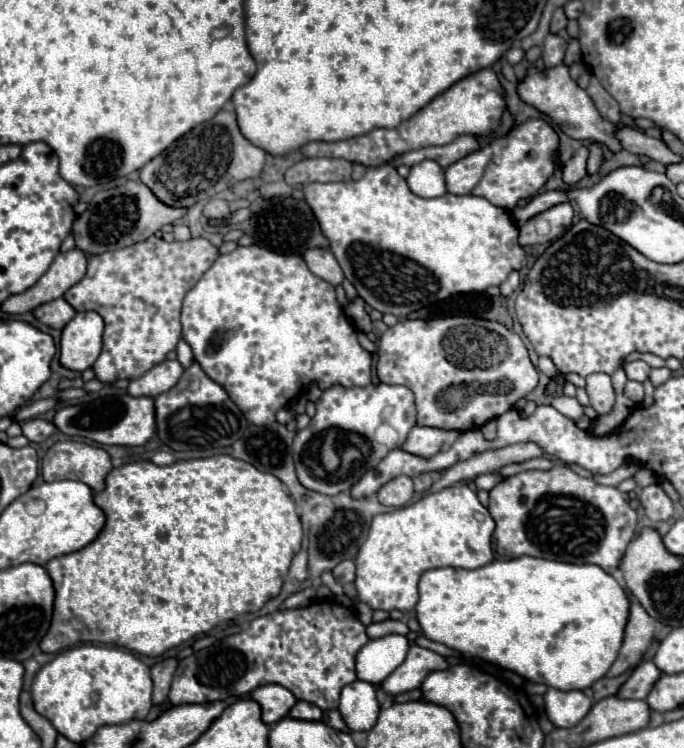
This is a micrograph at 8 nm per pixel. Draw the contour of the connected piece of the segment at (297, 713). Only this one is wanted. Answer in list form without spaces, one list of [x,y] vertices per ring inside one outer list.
[[[296,702],[290,710],[292,718],[300,718],[300,720],[320,720],[322,718],[322,710],[310,702]]]

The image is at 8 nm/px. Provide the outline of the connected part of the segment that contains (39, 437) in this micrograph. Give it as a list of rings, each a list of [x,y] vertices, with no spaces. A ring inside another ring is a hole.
[[[32,418],[20,424],[22,426],[22,434],[30,440],[30,442],[44,442],[52,432],[54,432],[54,424],[40,420],[40,418]]]

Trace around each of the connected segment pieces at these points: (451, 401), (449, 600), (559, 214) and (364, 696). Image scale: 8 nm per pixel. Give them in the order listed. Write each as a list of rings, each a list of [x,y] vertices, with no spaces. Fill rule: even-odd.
[[[450,316],[438,320],[404,320],[388,328],[378,340],[376,372],[382,384],[408,386],[416,398],[418,426],[440,430],[474,430],[488,420],[512,410],[520,398],[526,398],[538,384],[538,370],[530,362],[528,350],[518,334],[500,322],[472,316]]]
[[[520,556],[520,558],[512,558],[512,560],[494,560],[494,562],[490,562],[482,568],[476,568],[476,570],[464,570],[464,568],[426,570],[420,576],[418,592],[420,592],[420,600],[416,604],[416,618],[418,618],[420,628],[422,628],[426,638],[430,638],[434,642],[440,642],[440,644],[460,652],[464,658],[484,660],[484,662],[496,664],[504,670],[510,670],[510,672],[522,676],[524,682],[546,684],[546,686],[552,686],[552,688],[558,688],[558,690],[584,690],[608,672],[608,668],[616,660],[618,650],[622,646],[622,636],[624,636],[624,626],[626,626],[626,620],[628,620],[628,606],[630,606],[630,600],[628,600],[624,588],[620,586],[620,582],[614,576],[606,574],[602,568],[598,568],[594,564],[568,564],[568,562],[554,562],[554,560],[534,558],[534,556]]]
[[[568,202],[556,204],[554,208],[530,218],[522,228],[520,228],[520,240],[522,246],[528,244],[542,244],[556,240],[570,224],[572,224],[572,206]]]
[[[356,680],[344,686],[340,694],[338,710],[352,732],[370,730],[376,724],[380,712],[376,700],[376,688],[364,680]]]

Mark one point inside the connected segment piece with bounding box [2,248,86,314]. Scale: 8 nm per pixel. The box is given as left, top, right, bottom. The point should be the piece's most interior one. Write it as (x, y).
(68, 268)

